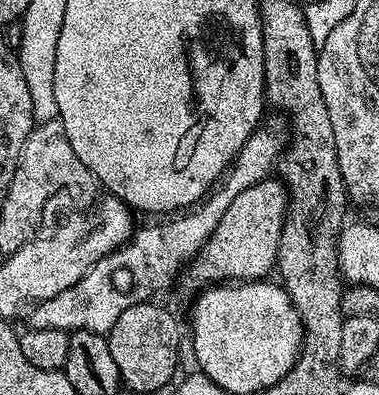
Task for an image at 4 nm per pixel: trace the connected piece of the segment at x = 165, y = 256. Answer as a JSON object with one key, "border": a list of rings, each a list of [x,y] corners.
{"border":[[[267,117],[240,147],[238,157],[221,183],[223,186],[219,185],[213,191],[214,195],[211,193],[205,200],[199,201],[189,212],[171,217],[174,218],[171,222],[146,226],[143,230],[142,227],[135,229],[125,246],[100,259],[84,277],[72,284],[72,288],[64,288],[64,292],[37,303],[29,311],[29,325],[33,328],[56,328],[67,332],[87,330],[109,335],[112,324],[120,320],[120,312],[125,312],[132,304],[151,301],[158,296],[154,294],[168,289],[177,278],[179,281],[184,268],[190,265],[204,244],[208,244],[212,232],[216,232],[220,218],[228,212],[228,204],[232,204],[244,188],[252,188],[252,184],[275,173],[288,146],[288,122],[285,117],[274,117],[278,118]]]}

